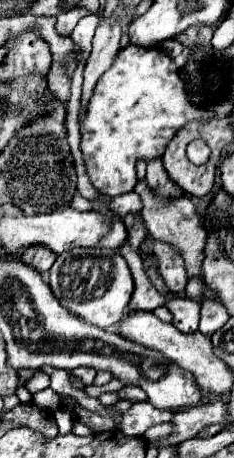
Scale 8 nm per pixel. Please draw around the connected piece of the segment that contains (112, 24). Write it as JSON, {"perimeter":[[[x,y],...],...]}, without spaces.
{"perimeter":[[[104,17],[98,23],[94,41],[92,41],[92,55],[86,63],[84,69],[84,89],[82,89],[82,111],[86,109],[86,103],[92,95],[92,89],[96,85],[96,81],[100,79],[100,75],[110,69],[110,65],[114,63],[118,51],[120,51],[120,35],[122,35],[122,27],[120,21],[114,17]]]}

